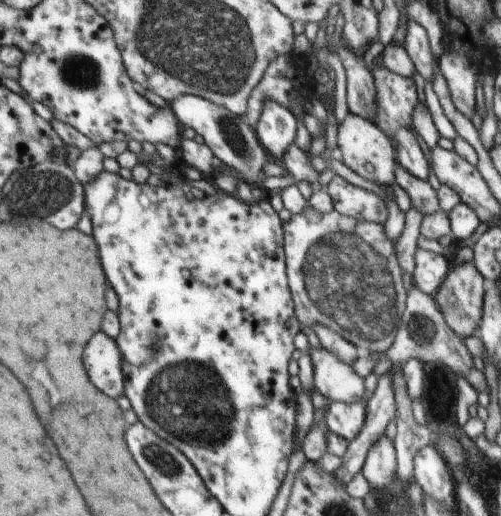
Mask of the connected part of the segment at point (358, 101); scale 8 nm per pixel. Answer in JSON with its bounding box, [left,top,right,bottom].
[338,47,378,121]

